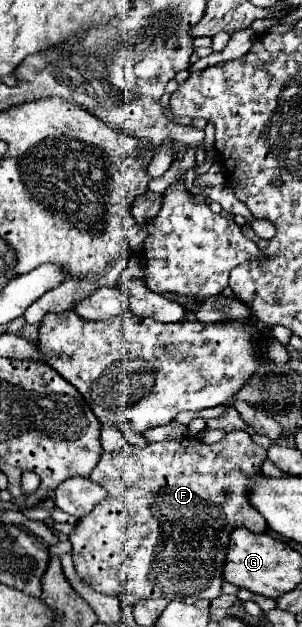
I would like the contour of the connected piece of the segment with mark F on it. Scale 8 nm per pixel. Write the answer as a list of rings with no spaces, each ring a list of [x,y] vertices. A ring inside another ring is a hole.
[[[238,430],[238,432],[228,432],[224,440],[220,440],[218,444],[204,444],[200,440],[196,440],[196,450],[124,450],[124,452],[104,452],[96,464],[96,468],[90,472],[90,480],[100,484],[106,492],[108,498],[98,504],[88,516],[84,516],[74,532],[68,536],[74,552],[72,552],[72,560],[74,560],[74,568],[78,572],[78,576],[90,584],[90,588],[96,588],[96,592],[106,594],[106,596],[118,596],[122,602],[126,602],[128,606],[136,606],[142,600],[158,600],[158,598],[182,598],[182,602],[186,604],[194,604],[200,598],[218,598],[222,594],[222,572],[224,572],[224,560],[226,560],[226,552],[228,552],[228,540],[234,528],[248,528],[256,534],[262,534],[268,526],[264,516],[252,508],[250,498],[248,498],[248,490],[254,484],[254,480],[262,480],[266,478],[262,474],[262,464],[266,460],[266,450],[262,446],[258,446],[252,436],[246,430]]]

